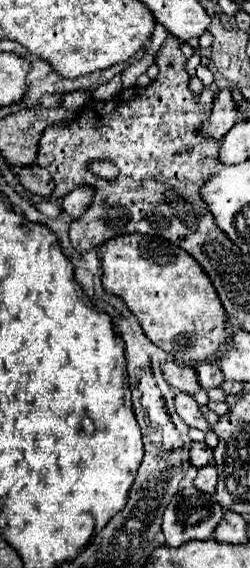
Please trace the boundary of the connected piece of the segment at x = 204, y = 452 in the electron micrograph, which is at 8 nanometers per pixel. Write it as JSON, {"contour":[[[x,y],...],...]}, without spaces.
{"contour":[[[190,443],[190,463],[194,467],[202,467],[202,465],[208,465],[212,463],[212,449],[206,445],[206,443]]]}

